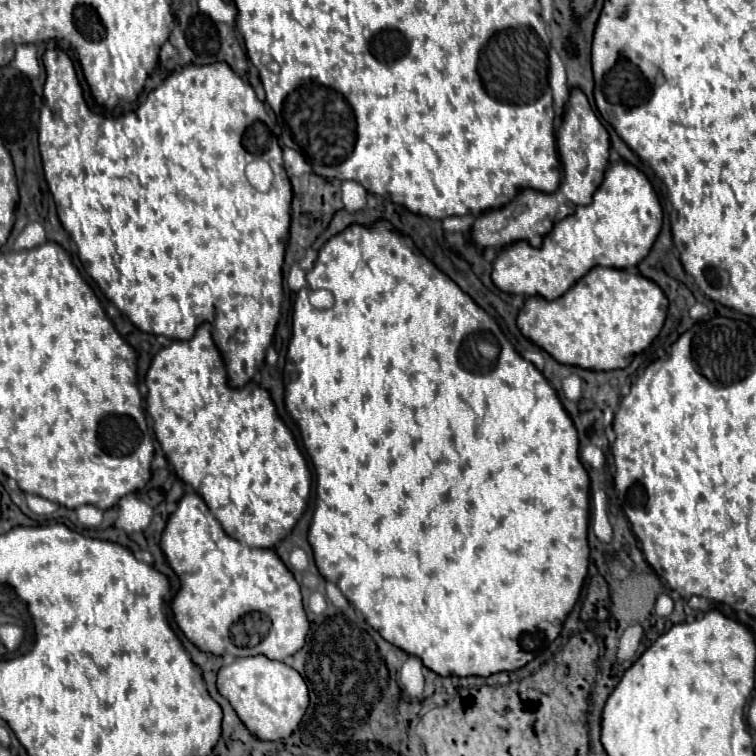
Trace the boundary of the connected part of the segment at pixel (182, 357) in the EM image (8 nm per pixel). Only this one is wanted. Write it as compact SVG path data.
M201 325L193 339L173 341L159 351L149 365L145 385L149 387L147 413L153 419L155 437L167 461L173 465L175 475L203 497L229 537L247 547L273 549L277 541L289 535L305 511L311 491L311 473L291 431L277 417L269 393L255 383L241 389L227 385L223 359L211 339L211 325Z

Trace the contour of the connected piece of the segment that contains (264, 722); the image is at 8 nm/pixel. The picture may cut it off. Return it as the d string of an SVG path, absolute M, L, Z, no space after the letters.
M241 657L231 665L221 667L217 675L217 689L231 703L249 733L261 741L287 739L297 729L309 705L309 693L303 677L285 663L271 661L267 657Z

